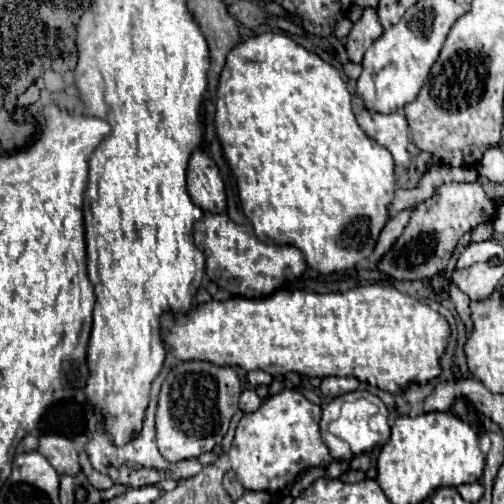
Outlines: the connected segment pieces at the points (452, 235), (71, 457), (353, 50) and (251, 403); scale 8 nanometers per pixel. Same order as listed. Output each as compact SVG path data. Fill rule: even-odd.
M443 184L431 198L419 202L415 206L415 212L405 226L403 234L397 238L397 242L389 248L389 252L377 260L375 268L383 274L387 274L393 280L423 280L433 278L437 272L441 272L457 242L461 236L469 230L473 230L477 224L491 220L497 212L495 200L487 198L481 184Z
M57 434L41 436L37 450L43 456L47 456L47 460L57 470L57 474L75 476L75 472L79 472L79 468L81 468L79 466L79 452L73 446L73 442L65 436L57 436Z
M365 8L359 22L353 24L349 36L345 38L345 50L351 62L361 62L365 50L383 34L383 28L377 20L375 8Z
M251 388L243 390L241 400L239 400L239 408L243 412L255 412L259 406L261 406L261 398L255 394L255 390L251 390Z

